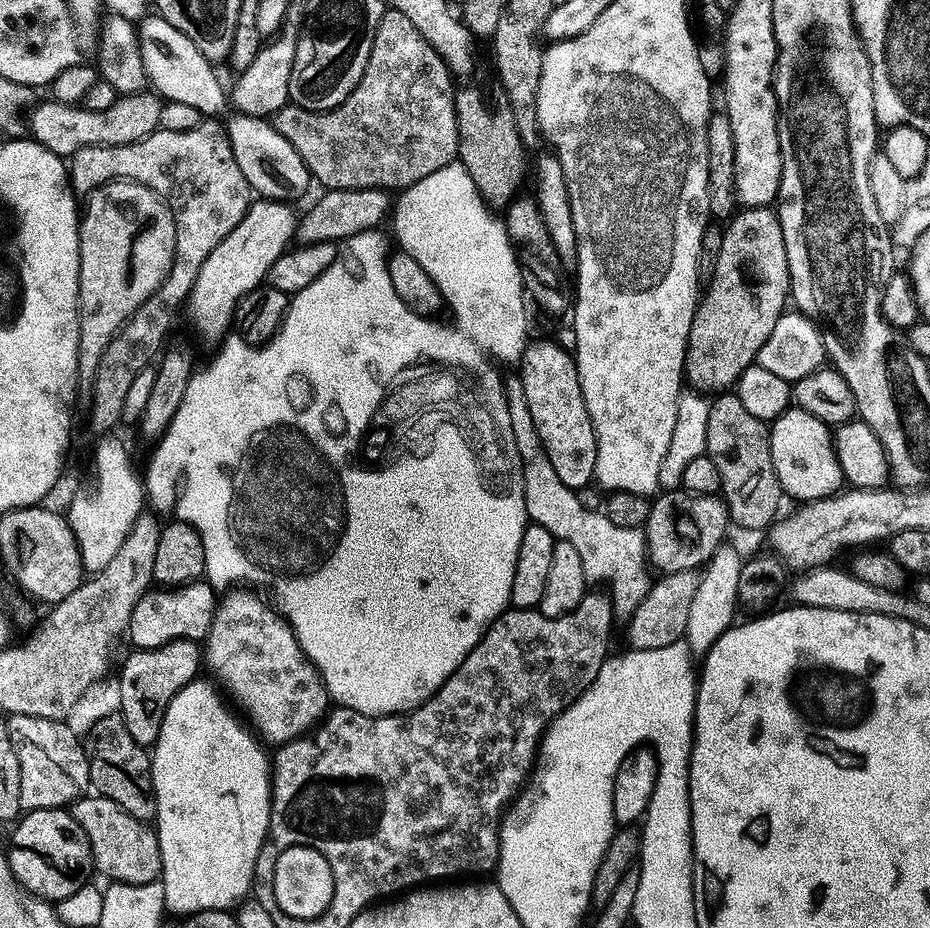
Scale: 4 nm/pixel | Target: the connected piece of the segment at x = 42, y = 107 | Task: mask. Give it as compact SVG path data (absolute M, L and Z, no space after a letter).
M148 95L120 96L116 104L110 106L110 110L101 112L87 112L83 106L71 104L37 103L30 112L31 139L61 158L71 158L83 148L121 148L127 144L137 144L162 128L160 119L163 116L165 101L159 95Z

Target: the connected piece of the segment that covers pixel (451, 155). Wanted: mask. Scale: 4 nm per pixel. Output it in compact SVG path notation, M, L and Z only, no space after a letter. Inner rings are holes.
M393 10L385 11L382 22L378 26L378 34L374 38L374 50L370 54L370 62L366 66L366 74L362 78L360 85L354 90L354 94L346 101L341 108L335 108L333 112L307 112L295 106L289 106L276 113L274 117L274 125L277 131L286 138L294 146L294 150L301 155L302 162L311 172L311 179L318 185L325 184L325 189L334 192L361 192L362 190L393 190L392 188L400 188L399 190L407 190L415 186L418 182L422 182L422 178L430 178L430 174L438 174L438 170L442 170L446 166L457 163L460 154L460 123L456 117L456 94L457 85L452 85L454 75L447 63L434 50L434 46L430 44L418 32L418 28L414 26L406 15L395 12Z

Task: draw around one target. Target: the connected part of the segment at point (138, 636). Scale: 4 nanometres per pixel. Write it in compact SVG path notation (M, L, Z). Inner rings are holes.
M207 582L186 584L183 588L171 590L150 590L138 602L132 615L126 636L132 639L132 648L141 652L158 650L170 642L179 640L207 641L214 626L218 592ZM160 591L160 592L156 592Z

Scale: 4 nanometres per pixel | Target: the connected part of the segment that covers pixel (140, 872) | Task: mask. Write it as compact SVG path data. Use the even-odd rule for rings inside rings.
M99 794L89 795L75 805L76 821L86 830L92 847L92 863L95 871L117 884L152 884L161 879L164 863L160 849L160 837L155 827L131 817L115 801Z

